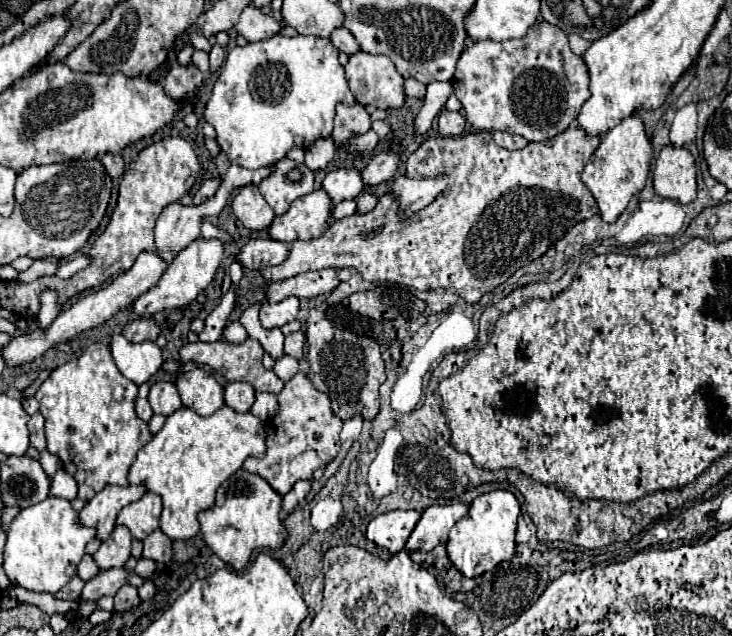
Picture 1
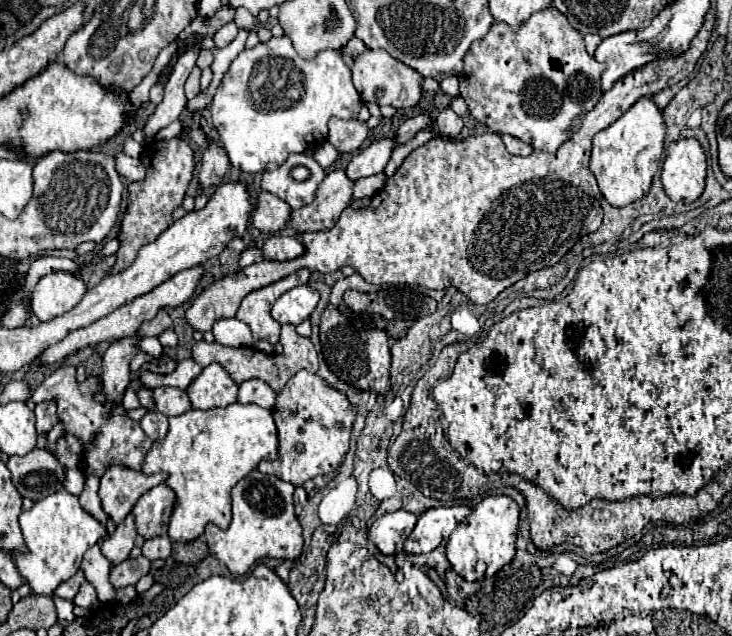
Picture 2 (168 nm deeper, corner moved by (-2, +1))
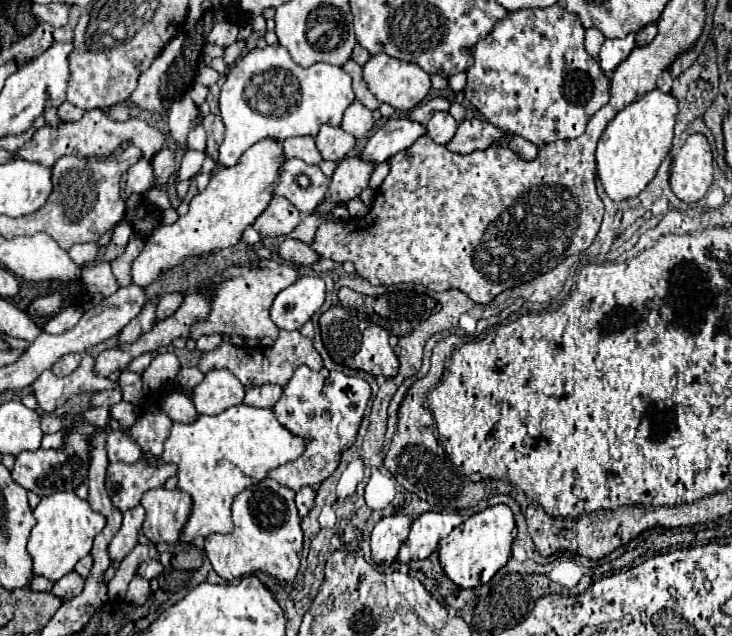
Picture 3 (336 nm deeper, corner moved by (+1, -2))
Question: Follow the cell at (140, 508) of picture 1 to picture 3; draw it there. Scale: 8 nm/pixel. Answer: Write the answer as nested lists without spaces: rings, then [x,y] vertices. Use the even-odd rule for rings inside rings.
[[[159,487],[147,491],[141,505],[147,511],[141,533],[147,535],[151,543],[177,543],[191,515],[191,495],[179,489],[169,491]]]

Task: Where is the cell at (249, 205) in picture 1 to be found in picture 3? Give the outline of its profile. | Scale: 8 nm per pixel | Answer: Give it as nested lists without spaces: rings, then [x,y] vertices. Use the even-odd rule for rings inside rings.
[[[273,197],[269,207],[257,217],[253,227],[261,233],[261,237],[279,237],[289,235],[301,221],[301,213],[297,207],[285,197]]]

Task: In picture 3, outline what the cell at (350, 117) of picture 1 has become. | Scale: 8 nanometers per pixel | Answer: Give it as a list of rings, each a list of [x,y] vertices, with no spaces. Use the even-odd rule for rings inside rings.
[[[323,125],[317,133],[317,149],[323,159],[339,163],[355,147],[355,137],[345,133],[341,127]]]

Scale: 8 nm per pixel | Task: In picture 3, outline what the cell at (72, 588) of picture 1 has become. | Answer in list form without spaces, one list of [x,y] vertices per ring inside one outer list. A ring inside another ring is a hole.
[[[71,571],[71,573],[67,573],[63,579],[59,579],[55,585],[53,585],[53,593],[57,595],[57,597],[61,597],[63,601],[67,601],[67,599],[73,599],[73,597],[77,597],[81,591],[83,591],[83,577],[79,575],[79,573],[75,573],[75,571]]]

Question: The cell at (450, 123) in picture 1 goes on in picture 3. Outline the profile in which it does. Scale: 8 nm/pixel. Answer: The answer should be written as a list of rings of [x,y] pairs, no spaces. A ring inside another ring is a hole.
[[[435,113],[427,123],[427,135],[439,143],[447,145],[457,131],[457,121],[449,113]]]

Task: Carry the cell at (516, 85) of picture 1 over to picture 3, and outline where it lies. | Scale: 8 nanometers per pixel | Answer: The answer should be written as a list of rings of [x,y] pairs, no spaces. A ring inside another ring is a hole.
[[[561,5],[513,11],[507,19],[493,27],[487,39],[481,39],[475,45],[473,65],[467,69],[465,97],[485,115],[487,121],[507,127],[511,135],[521,135],[539,149],[555,139],[575,139],[585,131],[591,115],[609,101],[611,83],[611,77],[595,59],[589,57],[583,41],[585,29],[579,21],[579,15],[569,13]]]

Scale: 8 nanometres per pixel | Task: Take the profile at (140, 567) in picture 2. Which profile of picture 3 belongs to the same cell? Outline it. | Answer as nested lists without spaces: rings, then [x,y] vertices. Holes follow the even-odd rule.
[[[149,559],[149,561],[145,561],[145,563],[139,565],[137,575],[145,577],[145,579],[153,579],[153,577],[157,577],[161,571],[163,571],[161,561],[159,561],[159,559]]]

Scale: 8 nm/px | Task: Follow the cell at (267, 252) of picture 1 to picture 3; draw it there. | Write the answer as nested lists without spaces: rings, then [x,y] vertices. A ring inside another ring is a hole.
[[[285,239],[279,245],[277,253],[283,261],[295,263],[295,265],[313,265],[319,261],[319,255],[307,243],[297,241],[297,239]]]

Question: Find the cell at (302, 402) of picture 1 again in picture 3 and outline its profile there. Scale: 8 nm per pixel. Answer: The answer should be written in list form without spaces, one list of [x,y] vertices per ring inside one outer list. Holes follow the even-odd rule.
[[[301,365],[283,387],[283,395],[273,411],[289,431],[307,439],[307,449],[299,459],[273,469],[269,477],[293,491],[299,491],[305,485],[319,485],[327,479],[337,469],[341,453],[355,443],[369,397],[371,385],[363,377],[345,375],[325,367],[321,371],[313,371]]]

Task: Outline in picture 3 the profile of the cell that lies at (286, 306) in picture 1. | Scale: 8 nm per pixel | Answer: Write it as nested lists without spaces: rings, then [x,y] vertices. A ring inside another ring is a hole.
[[[299,277],[295,283],[277,293],[271,319],[279,329],[301,329],[325,301],[325,281],[321,277]]]

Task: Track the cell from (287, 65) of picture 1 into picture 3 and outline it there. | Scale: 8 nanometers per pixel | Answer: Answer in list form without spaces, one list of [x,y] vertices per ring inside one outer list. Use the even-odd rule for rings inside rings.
[[[269,45],[265,49],[253,49],[237,59],[221,87],[221,97],[231,97],[233,129],[227,131],[233,133],[225,133],[221,151],[221,165],[231,167],[259,139],[317,135],[319,127],[325,123],[339,125],[355,93],[351,89],[351,77],[341,67],[327,63],[299,67],[281,45]]]

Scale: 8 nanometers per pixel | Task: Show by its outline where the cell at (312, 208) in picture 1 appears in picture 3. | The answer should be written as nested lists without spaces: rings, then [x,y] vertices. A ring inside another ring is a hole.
[[[361,155],[345,157],[331,177],[331,191],[327,193],[327,203],[321,203],[315,213],[331,213],[335,205],[359,197],[359,193],[367,187],[373,169],[375,163],[363,161]]]

